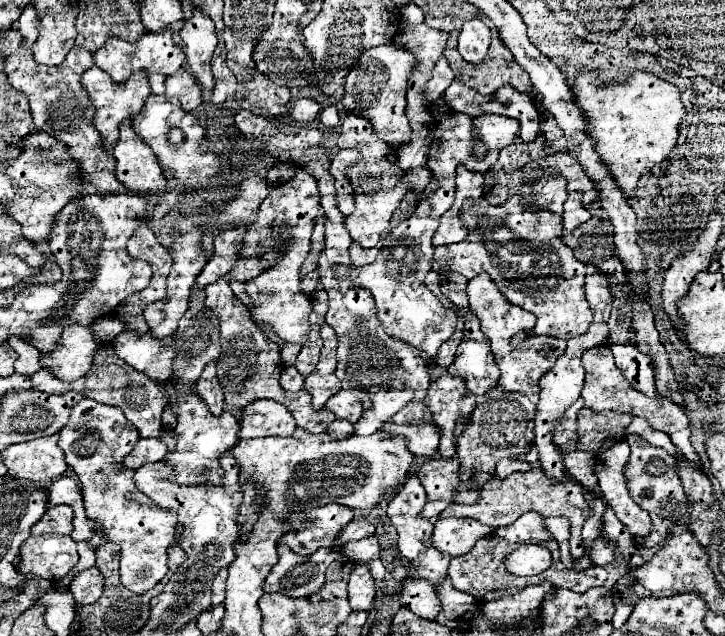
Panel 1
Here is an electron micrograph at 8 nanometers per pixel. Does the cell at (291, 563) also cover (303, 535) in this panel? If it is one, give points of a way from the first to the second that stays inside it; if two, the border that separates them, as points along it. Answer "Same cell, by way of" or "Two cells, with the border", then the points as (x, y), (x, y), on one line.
Two cells, with the border (279, 544), (285, 544), (296, 554), (305, 557), (311, 556), (319, 549), (329, 548)

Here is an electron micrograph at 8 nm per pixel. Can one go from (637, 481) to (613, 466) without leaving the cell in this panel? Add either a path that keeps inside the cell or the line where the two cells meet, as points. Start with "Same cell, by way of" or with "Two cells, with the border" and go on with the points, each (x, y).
Two cells, with the border (625, 439), (631, 450), (624, 470), (629, 493), (634, 502), (639, 504), (643, 511), (648, 512), (652, 527), (652, 531), (645, 539), (634, 540)

